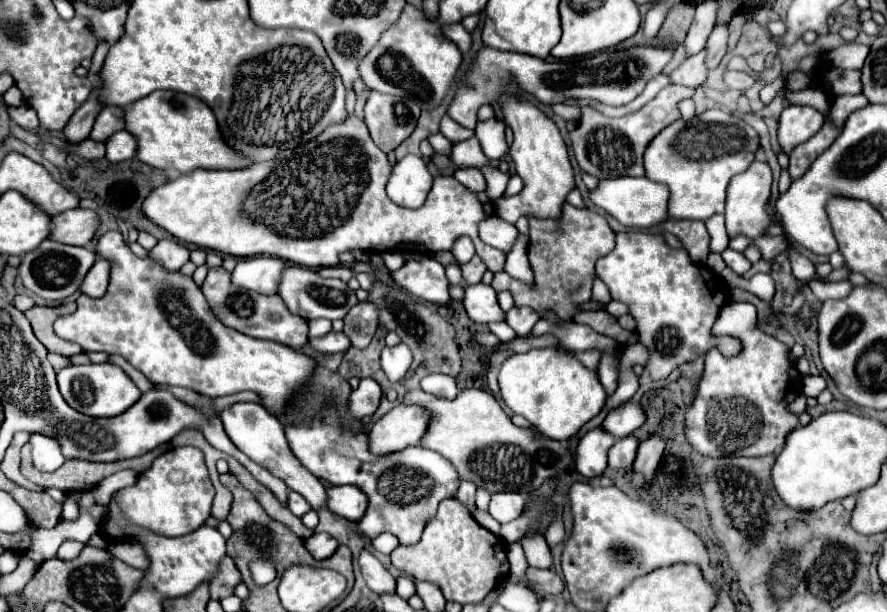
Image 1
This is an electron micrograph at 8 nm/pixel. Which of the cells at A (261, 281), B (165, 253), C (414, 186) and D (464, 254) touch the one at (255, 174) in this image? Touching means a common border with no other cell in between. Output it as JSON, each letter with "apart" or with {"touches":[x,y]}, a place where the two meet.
{"A":{"touches":[267,255]},"B":{"touches":[179,241]},"C":{"touches":[399,204]},"D":{"touches":[469,238]}}

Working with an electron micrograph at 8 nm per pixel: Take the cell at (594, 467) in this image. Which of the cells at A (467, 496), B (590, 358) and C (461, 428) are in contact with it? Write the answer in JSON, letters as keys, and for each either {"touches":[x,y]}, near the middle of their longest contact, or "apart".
{"A":"apart","B":"apart","C":{"touches":[573,460]}}

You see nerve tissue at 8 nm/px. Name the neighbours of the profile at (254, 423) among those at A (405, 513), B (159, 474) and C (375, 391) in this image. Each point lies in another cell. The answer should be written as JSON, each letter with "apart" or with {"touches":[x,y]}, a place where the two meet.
{"A":{"touches":[297,457]},"B":"apart","C":"apart"}

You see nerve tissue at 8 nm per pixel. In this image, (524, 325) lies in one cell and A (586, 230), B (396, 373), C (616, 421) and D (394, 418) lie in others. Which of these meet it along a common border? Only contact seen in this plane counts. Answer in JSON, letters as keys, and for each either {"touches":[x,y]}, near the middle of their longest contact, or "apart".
{"A":{"touches":[529,308]},"B":"apart","C":"apart","D":"apart"}

